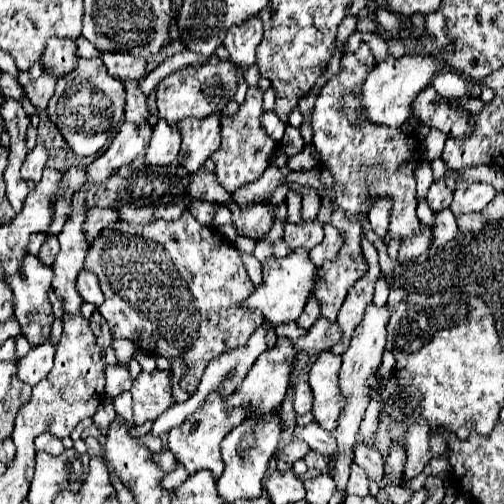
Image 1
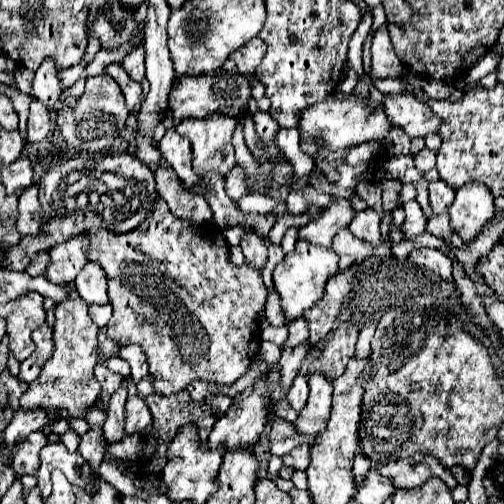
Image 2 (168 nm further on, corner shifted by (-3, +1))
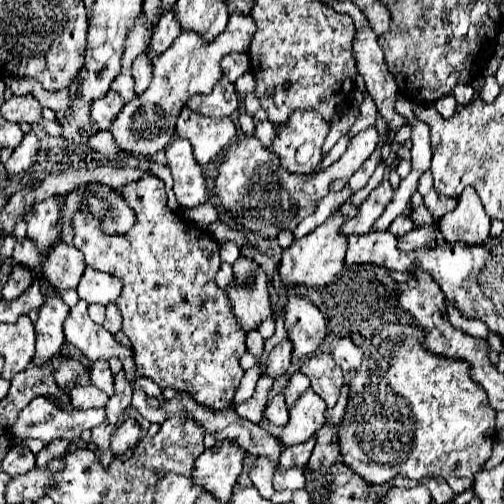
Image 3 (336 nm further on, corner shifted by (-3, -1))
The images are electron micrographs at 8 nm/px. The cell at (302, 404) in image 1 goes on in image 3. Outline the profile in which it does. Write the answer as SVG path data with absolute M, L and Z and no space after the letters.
M295 372L295 374L291 376L291 380L289 380L287 388L283 390L287 406L291 408L291 406L293 406L293 404L299 400L299 396L301 396L301 394L303 394L307 388L309 388L309 378L307 378L305 374L301 374L301 372Z

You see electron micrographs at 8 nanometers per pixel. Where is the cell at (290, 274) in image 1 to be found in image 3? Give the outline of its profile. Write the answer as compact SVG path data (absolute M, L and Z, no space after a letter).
M335 210L325 224L321 224L311 234L293 242L287 250L283 250L283 258L279 262L279 276L285 290L291 290L295 286L321 288L321 286L327 286L327 282L333 282L333 278L343 268L343 258L347 250L345 236L339 234L339 228L343 222L345 222L345 216L341 216L339 210Z

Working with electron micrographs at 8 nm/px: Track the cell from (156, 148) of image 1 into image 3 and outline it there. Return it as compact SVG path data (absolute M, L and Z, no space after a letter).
M175 138L165 148L165 154L173 172L173 192L181 208L193 208L211 202L207 180L191 154L191 144L183 138Z

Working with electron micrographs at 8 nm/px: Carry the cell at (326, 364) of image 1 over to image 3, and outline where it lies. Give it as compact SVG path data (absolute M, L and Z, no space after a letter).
M309 388L297 400L297 404L289 408L289 422L279 434L279 440L285 446L307 442L307 438L311 438L319 430L319 426L325 424L325 410L327 404L323 402L323 398L319 398L319 394Z

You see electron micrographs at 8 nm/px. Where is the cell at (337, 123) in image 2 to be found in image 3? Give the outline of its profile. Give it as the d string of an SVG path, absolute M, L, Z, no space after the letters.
M295 110L289 116L285 126L277 126L277 140L269 146L269 150L281 158L281 162L287 170L297 172L297 174L311 174L325 158L323 142L325 142L329 128L331 128L331 124L323 118L319 118L319 114L315 114L315 110L313 112Z

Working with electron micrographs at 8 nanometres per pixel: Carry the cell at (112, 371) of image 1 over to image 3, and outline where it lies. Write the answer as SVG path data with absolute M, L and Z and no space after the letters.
M107 360L91 362L91 382L105 394L109 394L109 396L113 394L113 372L111 372Z

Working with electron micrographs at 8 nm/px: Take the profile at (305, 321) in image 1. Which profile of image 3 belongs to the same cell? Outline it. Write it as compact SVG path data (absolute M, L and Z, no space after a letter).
M283 340L283 342L277 344L277 346L273 348L273 352L269 354L265 374L277 378L277 376L281 376L281 374L287 372L289 364L291 364L291 340Z

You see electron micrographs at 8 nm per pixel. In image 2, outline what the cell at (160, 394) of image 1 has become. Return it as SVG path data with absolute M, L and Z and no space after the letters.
M135 394L127 400L125 406L125 434L141 434L151 424L151 412L147 412L147 404Z

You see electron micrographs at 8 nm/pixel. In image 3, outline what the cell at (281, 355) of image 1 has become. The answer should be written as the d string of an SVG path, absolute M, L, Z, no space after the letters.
M223 442L223 446L215 444L195 460L193 478L217 500L229 500L243 470L243 460L245 456L239 446L231 446L231 442Z

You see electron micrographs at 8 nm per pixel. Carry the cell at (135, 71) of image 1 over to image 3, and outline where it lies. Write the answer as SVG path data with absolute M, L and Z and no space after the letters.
M145 54L137 56L135 62L133 62L133 78L135 78L135 92L137 94L143 94L149 84L151 84L151 74L153 72L153 66L149 62L149 58Z

